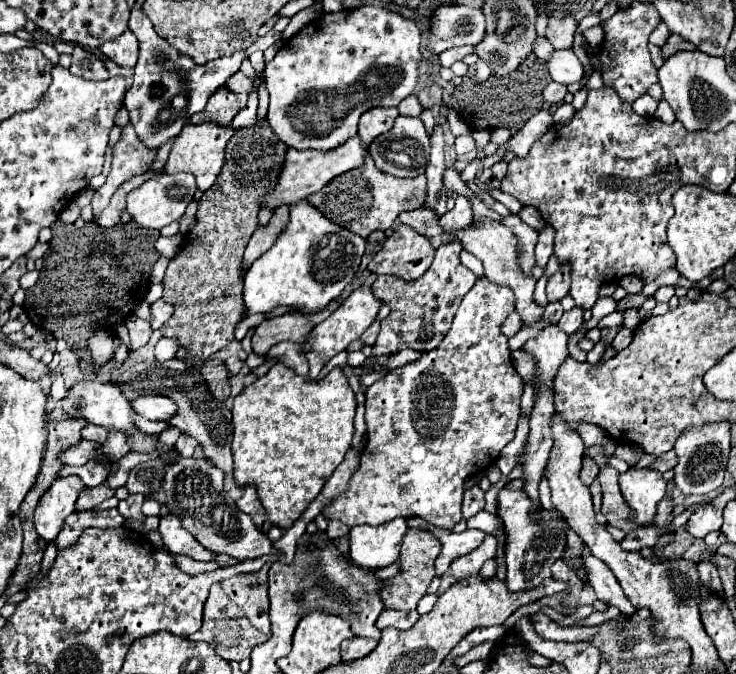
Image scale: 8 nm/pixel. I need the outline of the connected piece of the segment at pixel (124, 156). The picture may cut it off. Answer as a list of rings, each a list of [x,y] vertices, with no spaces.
[[[130,123],[126,127],[122,127],[122,137],[112,147],[112,151],[114,151],[114,159],[112,159],[110,175],[106,177],[106,183],[100,189],[96,189],[94,199],[92,199],[94,215],[100,215],[108,207],[110,197],[124,181],[128,181],[134,175],[146,173],[152,167],[152,163],[156,161],[156,149],[146,147],[136,137],[136,131]]]

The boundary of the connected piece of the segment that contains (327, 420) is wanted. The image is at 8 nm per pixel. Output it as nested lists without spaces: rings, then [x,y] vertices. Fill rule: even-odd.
[[[276,363],[264,377],[246,387],[234,399],[234,479],[238,485],[256,485],[258,499],[264,505],[272,525],[280,529],[290,529],[294,521],[308,509],[314,497],[322,491],[324,483],[332,477],[334,469],[344,461],[344,455],[350,449],[354,435],[354,413],[356,397],[342,367],[334,367],[326,377],[322,377],[320,383],[304,379],[296,375],[290,367]]]

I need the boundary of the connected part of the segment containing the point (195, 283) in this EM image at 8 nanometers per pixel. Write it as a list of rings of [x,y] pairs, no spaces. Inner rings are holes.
[[[256,123],[248,129],[238,129],[234,137],[228,141],[226,147],[226,163],[222,173],[218,175],[212,189],[208,189],[200,203],[196,213],[196,225],[184,239],[184,249],[176,259],[168,263],[166,277],[164,277],[164,299],[176,307],[172,319],[164,323],[162,333],[164,337],[176,337],[180,345],[188,349],[188,357],[184,363],[188,365],[200,365],[210,355],[226,347],[234,339],[236,323],[242,319],[242,255],[248,245],[250,235],[256,229],[256,215],[260,211],[260,205],[256,203],[262,195],[270,193],[278,181],[284,157],[288,147],[272,133],[270,125]]]

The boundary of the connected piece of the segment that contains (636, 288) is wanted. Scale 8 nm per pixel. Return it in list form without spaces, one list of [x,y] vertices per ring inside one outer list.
[[[627,275],[619,281],[619,285],[626,290],[627,294],[638,294],[643,288],[643,280],[635,275]]]

